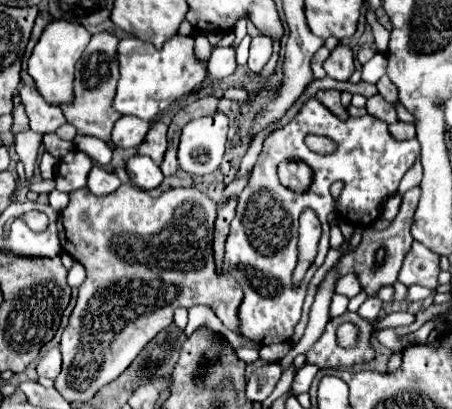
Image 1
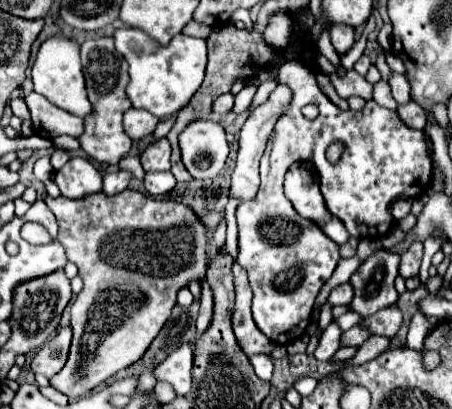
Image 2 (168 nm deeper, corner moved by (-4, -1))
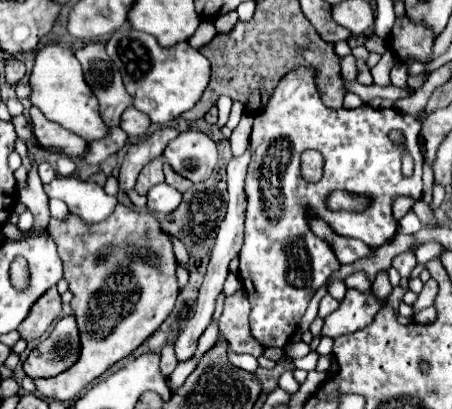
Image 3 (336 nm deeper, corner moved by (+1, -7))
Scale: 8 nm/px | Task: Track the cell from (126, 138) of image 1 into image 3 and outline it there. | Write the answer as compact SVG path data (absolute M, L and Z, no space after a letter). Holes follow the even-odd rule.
M130 106L124 114L122 114L122 120L120 120L120 128L128 134L128 138L140 138L148 132L150 128L150 120L144 112L136 110L134 106Z

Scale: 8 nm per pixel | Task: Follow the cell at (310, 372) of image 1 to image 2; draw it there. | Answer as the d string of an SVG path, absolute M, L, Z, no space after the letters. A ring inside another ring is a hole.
M331 320L331 324L323 330L323 336L321 336L319 346L313 352L313 356L317 360L329 360L339 350L339 338L341 338L341 328L335 320Z

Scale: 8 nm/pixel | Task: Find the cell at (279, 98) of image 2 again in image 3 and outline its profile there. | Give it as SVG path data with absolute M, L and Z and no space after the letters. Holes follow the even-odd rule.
M246 150L244 156L230 160L230 164L228 164L228 212L226 212L226 218L222 220L222 224L220 224L220 228L218 228L216 246L214 246L214 250L212 250L210 264L208 264L208 272L206 272L206 276L204 276L204 282L202 282L202 288L200 288L196 314L188 320L186 330L180 332L180 336L178 336L178 340L176 340L176 354L178 354L178 360L180 360L180 362L192 358L192 354L196 352L198 338L202 336L202 332L206 330L206 326L208 326L210 320L212 320L214 306L216 306L216 298L218 298L218 294L222 292L224 280L226 280L226 276L228 276L230 260L234 260L234 258L240 254L240 248L242 248L242 236L244 236L244 212L246 212L244 176L246 176L248 162L250 162L250 150Z

